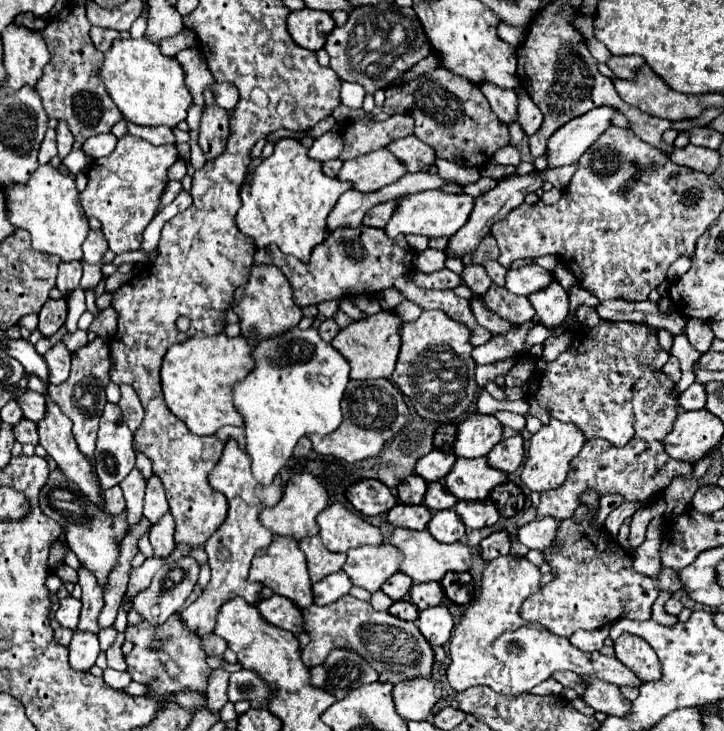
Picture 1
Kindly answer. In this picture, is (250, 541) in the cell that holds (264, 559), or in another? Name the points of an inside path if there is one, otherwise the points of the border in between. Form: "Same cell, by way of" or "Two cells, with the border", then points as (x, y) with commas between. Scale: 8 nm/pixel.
Two cells, with the border (264, 587), (260, 582), (251, 582), (248, 579), (248, 575), (255, 554), (259, 550), (267, 548), (267, 546), (271, 544), (272, 535)

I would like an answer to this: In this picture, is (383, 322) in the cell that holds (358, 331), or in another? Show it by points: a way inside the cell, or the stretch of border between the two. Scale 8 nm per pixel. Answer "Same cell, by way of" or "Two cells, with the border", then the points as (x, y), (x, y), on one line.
Same cell, by way of (370, 325)

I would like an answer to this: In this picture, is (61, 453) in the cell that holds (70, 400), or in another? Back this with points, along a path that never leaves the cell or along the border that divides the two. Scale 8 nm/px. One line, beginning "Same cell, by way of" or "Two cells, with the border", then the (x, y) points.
Two cells, with the border (48, 389), (51, 398), (59, 405), (63, 414), (66, 414), (71, 419), (72, 433), (77, 446), (91, 461), (93, 466)

